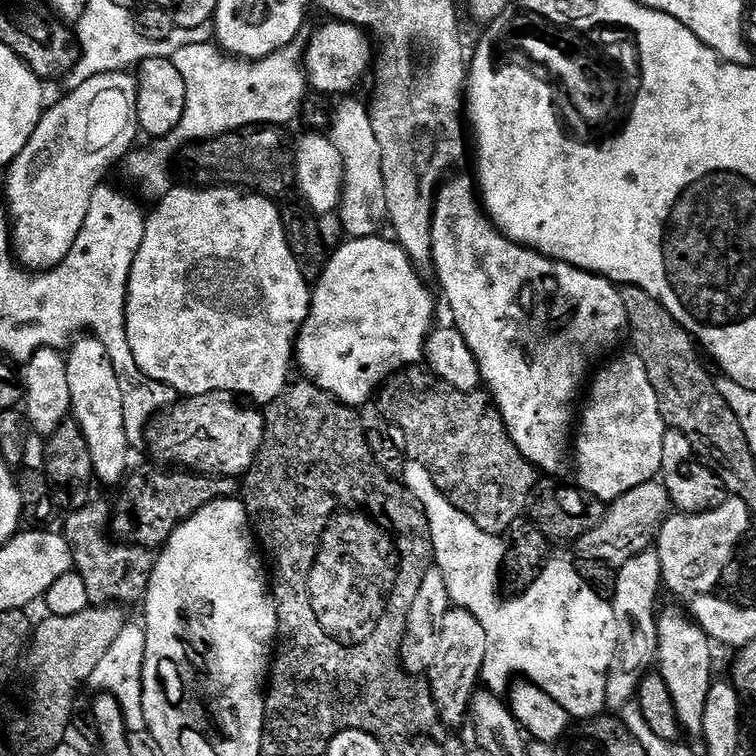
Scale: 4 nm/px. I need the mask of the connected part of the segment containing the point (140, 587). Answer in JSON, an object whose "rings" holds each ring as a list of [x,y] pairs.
{"rings":[[[89,502],[85,508],[67,513],[63,518],[62,534],[72,547],[74,571],[86,582],[86,594],[89,605],[103,606],[114,604],[129,606],[143,601],[148,592],[148,583],[154,563],[154,556],[147,548],[138,548],[123,542],[117,542],[110,535],[109,524],[113,509],[104,504]]]}

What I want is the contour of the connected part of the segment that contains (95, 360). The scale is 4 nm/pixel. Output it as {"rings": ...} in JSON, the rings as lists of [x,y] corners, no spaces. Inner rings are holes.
{"rings":[[[91,334],[79,337],[67,349],[66,378],[70,381],[71,419],[86,434],[86,446],[90,446],[90,462],[94,462],[94,477],[104,484],[119,485],[129,475],[128,435],[124,421],[124,395],[114,362],[102,346],[102,342]]]}

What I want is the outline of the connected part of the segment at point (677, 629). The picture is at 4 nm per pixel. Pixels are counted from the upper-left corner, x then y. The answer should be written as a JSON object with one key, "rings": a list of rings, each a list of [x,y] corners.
{"rings":[[[668,612],[659,617],[657,626],[658,644],[655,663],[660,677],[674,698],[678,722],[685,733],[696,738],[703,737],[702,714],[706,714],[706,694],[710,694],[714,683],[712,677],[713,641],[699,628],[695,620],[680,612]]]}

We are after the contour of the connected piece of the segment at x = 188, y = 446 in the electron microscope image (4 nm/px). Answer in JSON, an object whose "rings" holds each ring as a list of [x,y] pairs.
{"rings":[[[211,392],[210,394],[202,394],[201,396],[189,396],[187,398],[181,399],[179,401],[181,404],[173,403],[171,407],[167,409],[166,415],[168,417],[165,418],[164,421],[161,422],[160,425],[157,423],[155,425],[156,433],[151,433],[150,436],[150,444],[152,440],[152,452],[157,456],[159,463],[164,466],[175,466],[180,470],[187,470],[190,472],[201,472],[203,476],[230,476],[233,478],[243,477],[245,472],[250,470],[250,466],[254,462],[254,458],[258,454],[258,450],[262,446],[262,442],[264,441],[264,414],[263,411],[257,410],[255,407],[247,406],[248,408],[243,408],[240,403],[234,399],[233,393],[231,392]]]}

